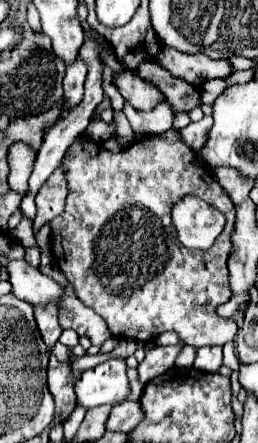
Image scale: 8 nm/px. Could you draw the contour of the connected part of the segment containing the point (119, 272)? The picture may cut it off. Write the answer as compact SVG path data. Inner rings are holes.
M171 129L171 135L167 133L163 137L137 141L117 153L109 149L99 149L97 153L97 143L79 135L65 151L61 167L69 195L65 211L49 223L53 257L75 287L77 297L109 323L113 335L147 343L155 341L165 331L175 331L183 343L193 347L225 345L227 341L233 341L239 329L237 323L217 315L217 307L227 303L233 295L227 271L231 233L235 225L233 203L225 197L225 191L217 185L211 173L207 173L201 165L195 151L179 141L177 131ZM185 195L195 195L213 205L225 215L227 223L211 249L192 251L181 245L181 255L175 255L173 235L176 231L171 223L171 209Z

